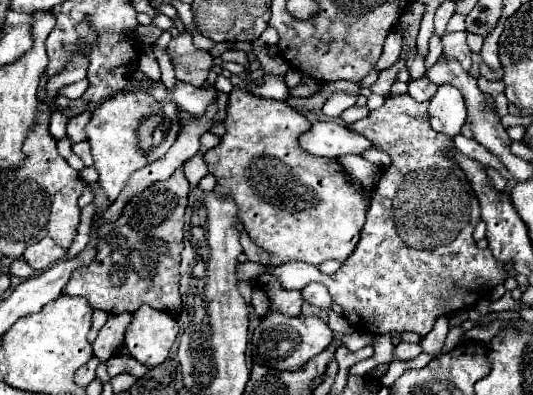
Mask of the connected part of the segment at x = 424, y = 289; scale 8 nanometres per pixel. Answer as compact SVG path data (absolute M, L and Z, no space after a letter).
M410 94L388 96L384 106L370 112L366 118L348 124L350 130L368 138L376 148L384 150L392 164L384 168L374 194L370 198L370 208L366 212L366 224L360 232L360 242L356 250L344 260L342 268L334 274L322 274L316 266L304 262L286 262L280 266L266 268L256 262L246 262L238 266L238 280L254 280L258 276L274 276L286 290L302 290L310 282L320 282L328 288L332 300L342 306L344 318L364 334L388 334L390 330L414 332L424 338L438 316L446 316L460 308L473 306L480 298L482 284L502 284L506 280L504 264L498 262L489 248L476 246L472 232L480 220L478 198L464 174L448 154L454 152L454 142L448 134L438 134L430 126L428 102L416 102Z

